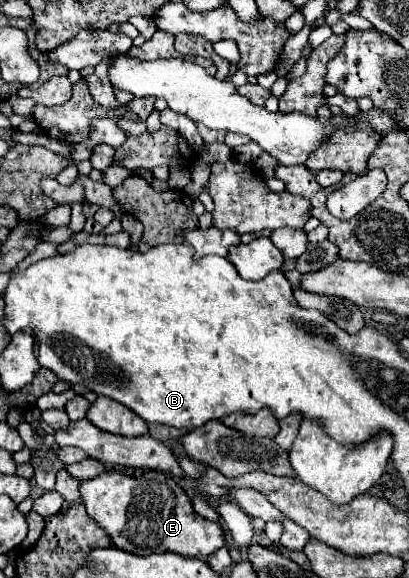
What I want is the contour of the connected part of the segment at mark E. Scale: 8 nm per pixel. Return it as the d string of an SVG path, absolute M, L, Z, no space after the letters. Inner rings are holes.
M111 469L95 479L83 481L79 493L89 517L107 531L115 547L133 555L169 551L183 557L207 559L225 545L223 527L197 515L185 491L173 483L161 471L145 471L141 477L129 477Z

